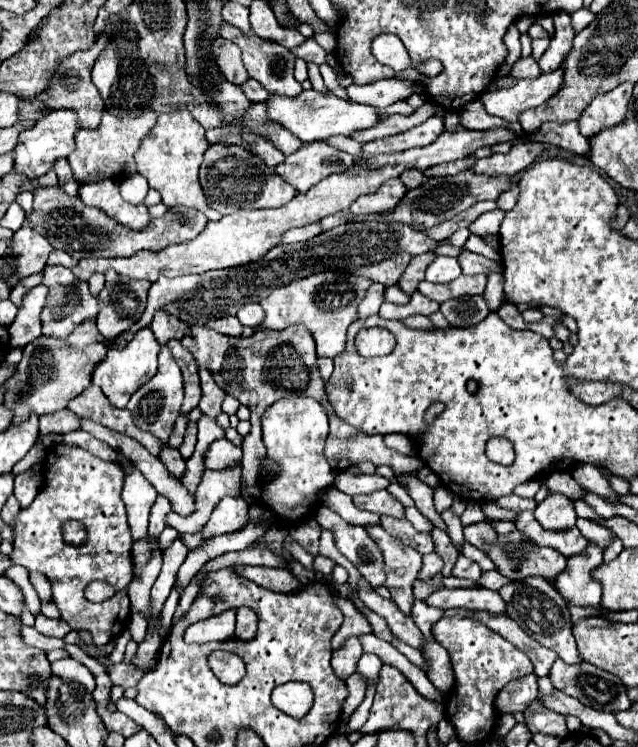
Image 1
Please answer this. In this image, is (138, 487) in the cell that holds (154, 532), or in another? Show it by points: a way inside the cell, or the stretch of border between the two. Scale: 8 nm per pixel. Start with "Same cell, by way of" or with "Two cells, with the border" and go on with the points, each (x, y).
Two cells, with the border (148, 537), (150, 512), (152, 511), (152, 506), (154, 506), (156, 498), (159, 495)

